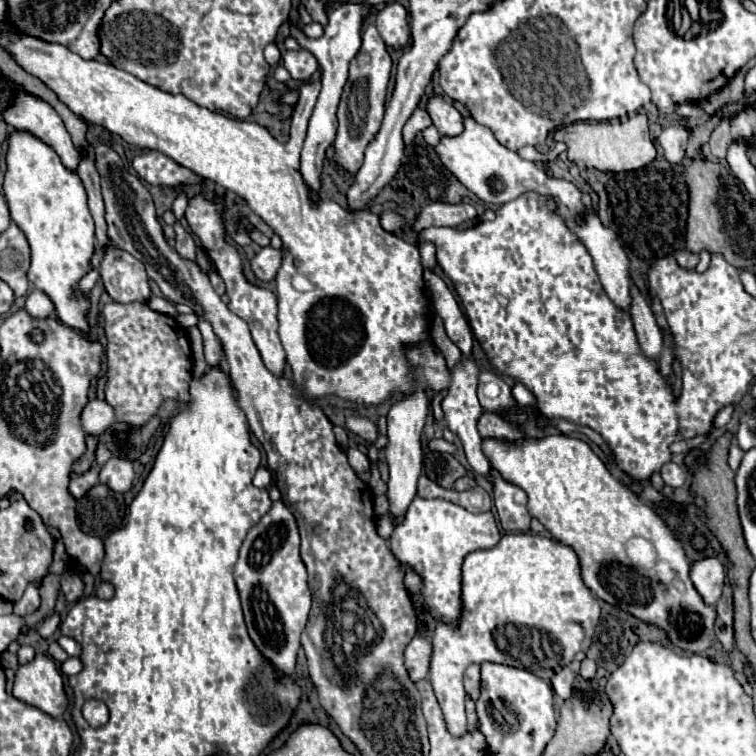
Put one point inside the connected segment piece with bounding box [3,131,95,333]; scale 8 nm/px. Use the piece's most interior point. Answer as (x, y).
(47, 200)

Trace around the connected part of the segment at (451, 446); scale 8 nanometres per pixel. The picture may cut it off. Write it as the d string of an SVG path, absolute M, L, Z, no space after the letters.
M433 439L433 441L429 443L429 447L431 447L433 451L439 451L439 453L449 453L449 455L455 455L455 453L457 453L455 443L449 443L447 439Z

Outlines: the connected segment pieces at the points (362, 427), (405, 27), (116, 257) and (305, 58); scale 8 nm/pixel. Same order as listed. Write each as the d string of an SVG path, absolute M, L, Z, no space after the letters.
M347 417L347 427L357 433L361 439L367 439L367 443L373 443L377 439L377 427L365 417Z
M393 1L387 3L379 13L377 13L377 29L383 37L383 41L393 47L393 49L401 49L407 45L409 41L409 21L407 21L407 9Z
M107 249L101 261L101 279L105 291L117 303L147 301L149 283L141 261L121 249Z
M287 51L283 55L283 63L297 81L305 81L317 71L317 59L309 51Z

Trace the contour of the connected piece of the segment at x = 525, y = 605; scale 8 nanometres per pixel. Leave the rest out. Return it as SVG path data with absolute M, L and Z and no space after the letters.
M507 533L501 537L499 545L493 549L473 551L463 563L463 615L461 625L451 629L443 623L437 623L433 643L433 657L429 669L429 683L435 689L435 697L441 705L447 731L453 737L463 737L467 733L465 717L465 689L463 689L463 671L469 663L503 663L517 669L527 669L541 679L551 679L557 671L569 665L577 651L585 651L591 643L591 635L597 627L601 608L591 591L581 579L581 565L577 553L555 539L547 539L531 533Z

